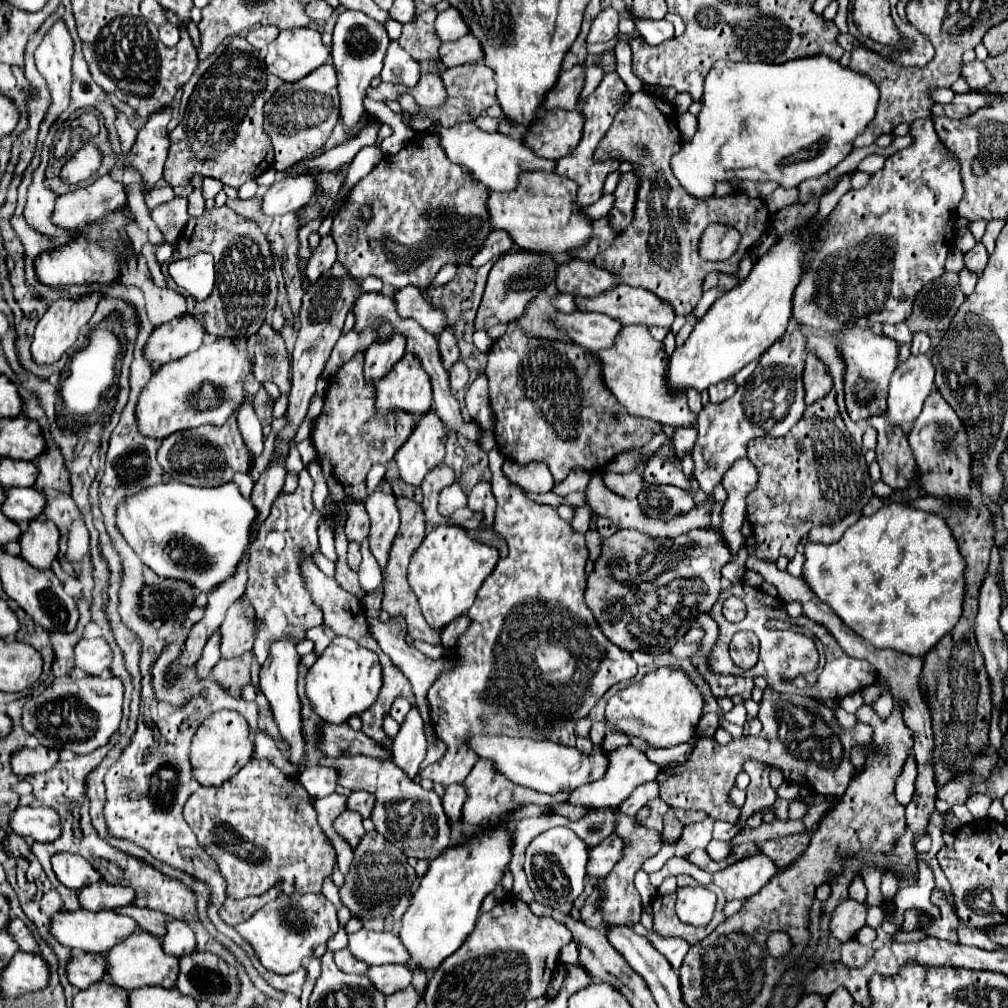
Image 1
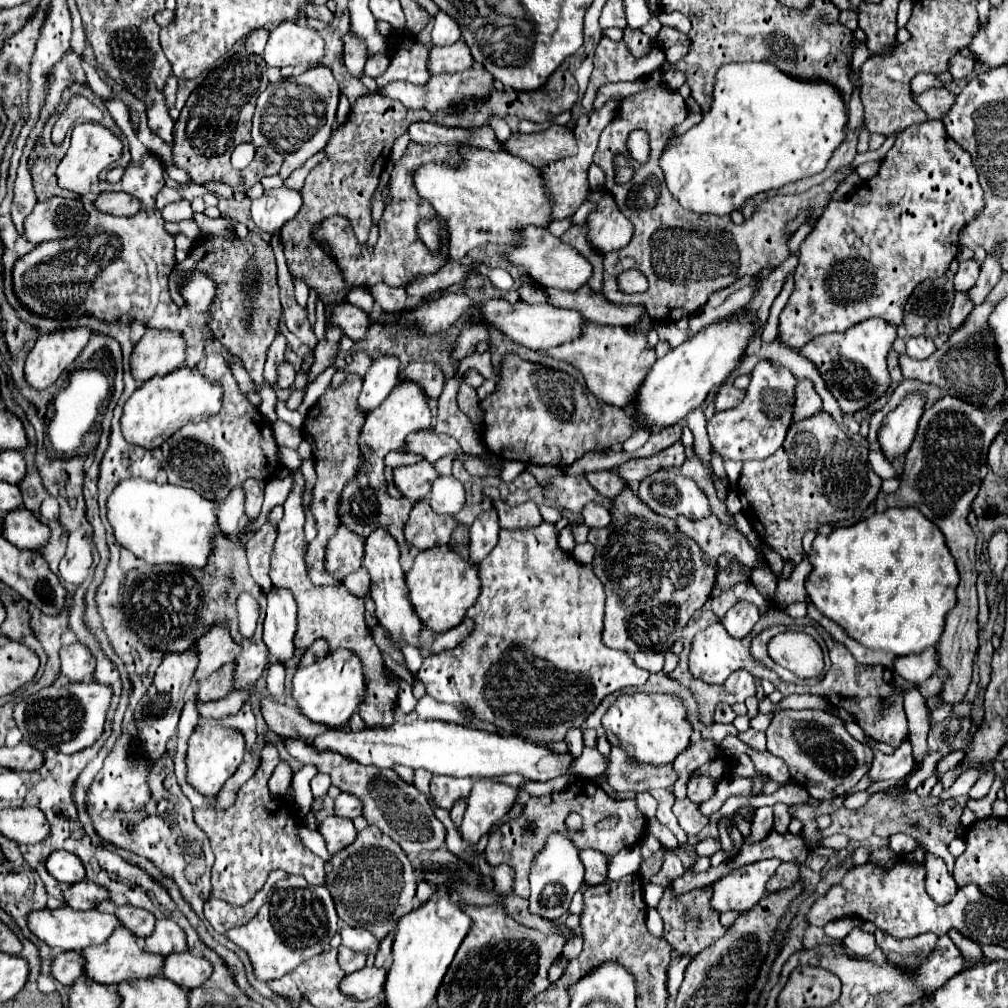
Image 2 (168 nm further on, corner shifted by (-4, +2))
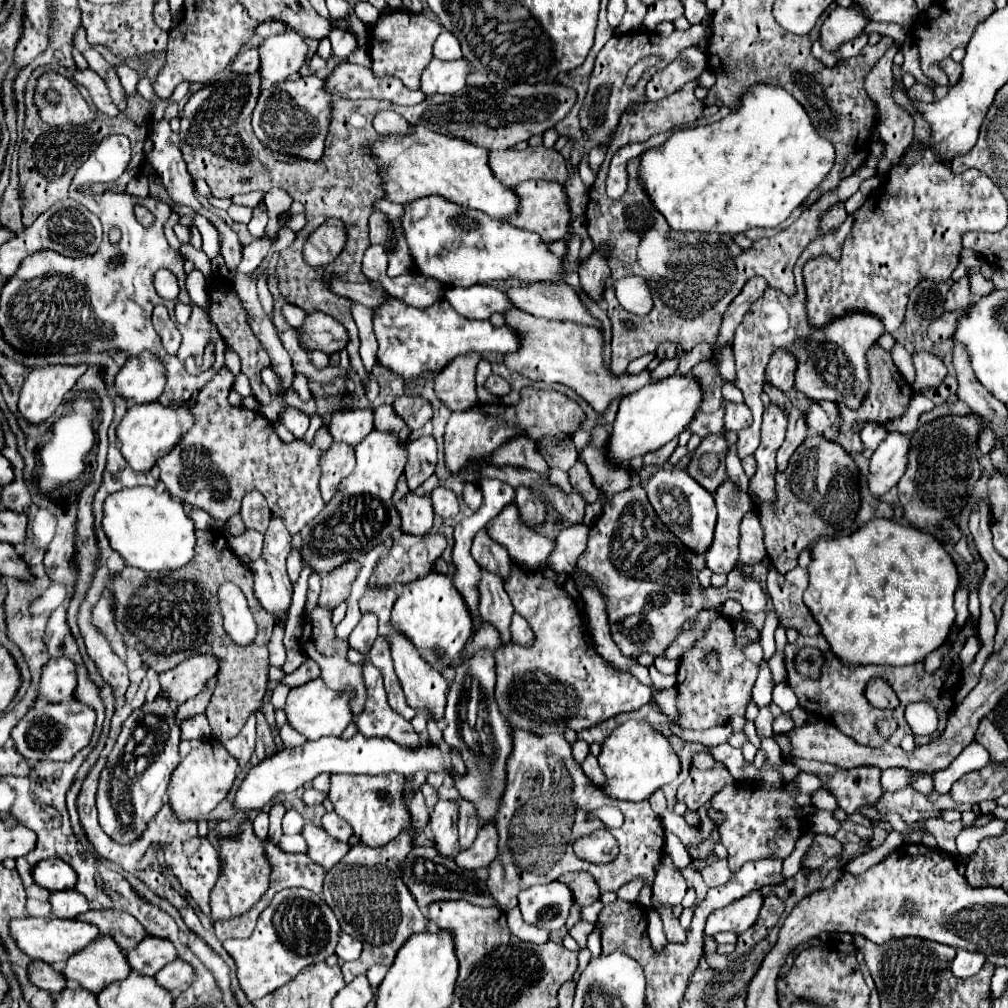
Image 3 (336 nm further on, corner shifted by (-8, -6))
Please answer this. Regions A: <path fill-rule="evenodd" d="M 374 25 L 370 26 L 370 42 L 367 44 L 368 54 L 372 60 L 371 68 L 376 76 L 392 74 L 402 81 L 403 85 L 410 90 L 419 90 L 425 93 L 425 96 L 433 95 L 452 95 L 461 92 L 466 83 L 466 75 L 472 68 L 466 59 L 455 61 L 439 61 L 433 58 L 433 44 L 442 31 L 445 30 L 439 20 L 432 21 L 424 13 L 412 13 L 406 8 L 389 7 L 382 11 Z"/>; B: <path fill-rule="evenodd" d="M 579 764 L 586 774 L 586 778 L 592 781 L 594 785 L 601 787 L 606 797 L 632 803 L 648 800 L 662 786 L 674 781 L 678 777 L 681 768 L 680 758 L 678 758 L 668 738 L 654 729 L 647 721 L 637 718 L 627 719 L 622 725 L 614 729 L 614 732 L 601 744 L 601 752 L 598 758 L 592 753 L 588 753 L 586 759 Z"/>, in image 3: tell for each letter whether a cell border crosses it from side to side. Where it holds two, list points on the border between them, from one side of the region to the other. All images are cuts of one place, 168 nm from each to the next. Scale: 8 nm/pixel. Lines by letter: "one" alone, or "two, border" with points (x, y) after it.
A: two, border (433, 58), (421, 72), (419, 89)
B: two, border (597, 758), (597, 764), (604, 777), (602, 787)

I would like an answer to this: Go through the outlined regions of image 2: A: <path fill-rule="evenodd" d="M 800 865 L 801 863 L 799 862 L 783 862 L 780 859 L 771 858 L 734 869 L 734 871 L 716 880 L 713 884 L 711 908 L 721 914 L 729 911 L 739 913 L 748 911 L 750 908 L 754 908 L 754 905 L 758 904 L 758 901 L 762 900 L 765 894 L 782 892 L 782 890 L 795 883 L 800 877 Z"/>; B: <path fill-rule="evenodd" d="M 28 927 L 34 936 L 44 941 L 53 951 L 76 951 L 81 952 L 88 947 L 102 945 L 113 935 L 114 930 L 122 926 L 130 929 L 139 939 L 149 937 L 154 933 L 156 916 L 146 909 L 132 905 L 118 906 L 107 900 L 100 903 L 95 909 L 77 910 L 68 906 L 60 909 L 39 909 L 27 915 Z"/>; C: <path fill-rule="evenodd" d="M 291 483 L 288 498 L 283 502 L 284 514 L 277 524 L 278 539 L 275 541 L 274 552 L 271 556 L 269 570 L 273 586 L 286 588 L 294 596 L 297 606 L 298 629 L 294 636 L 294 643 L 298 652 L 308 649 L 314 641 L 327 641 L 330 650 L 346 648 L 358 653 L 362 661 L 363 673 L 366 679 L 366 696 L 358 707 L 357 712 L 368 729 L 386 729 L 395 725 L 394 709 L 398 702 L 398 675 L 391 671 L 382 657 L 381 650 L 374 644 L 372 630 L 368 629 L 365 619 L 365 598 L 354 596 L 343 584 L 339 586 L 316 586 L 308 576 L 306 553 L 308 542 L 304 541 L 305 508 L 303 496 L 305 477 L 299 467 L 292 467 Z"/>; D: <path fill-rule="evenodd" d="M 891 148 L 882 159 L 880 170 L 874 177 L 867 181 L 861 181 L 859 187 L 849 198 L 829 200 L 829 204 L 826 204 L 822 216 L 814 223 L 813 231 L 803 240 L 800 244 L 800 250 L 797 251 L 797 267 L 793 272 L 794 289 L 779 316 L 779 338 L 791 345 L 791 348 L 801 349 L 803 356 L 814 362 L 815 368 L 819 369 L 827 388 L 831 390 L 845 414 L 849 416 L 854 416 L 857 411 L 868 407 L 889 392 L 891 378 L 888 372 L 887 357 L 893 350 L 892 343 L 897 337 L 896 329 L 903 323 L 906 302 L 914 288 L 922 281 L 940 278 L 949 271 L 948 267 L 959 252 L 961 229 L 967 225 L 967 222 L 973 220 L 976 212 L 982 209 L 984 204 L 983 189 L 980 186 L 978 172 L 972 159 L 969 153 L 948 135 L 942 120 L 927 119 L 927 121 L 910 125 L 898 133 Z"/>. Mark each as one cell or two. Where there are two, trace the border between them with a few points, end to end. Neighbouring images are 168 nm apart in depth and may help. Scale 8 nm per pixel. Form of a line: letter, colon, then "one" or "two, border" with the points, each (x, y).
A: two, border (783, 862), (766, 881), (765, 890), (767, 892)
B: two, border (95, 908), (113, 914), (122, 925)
C: one
D: two, border (896, 328), (890, 322), (874, 316), (861, 320), (841, 331), (816, 335), (800, 348)

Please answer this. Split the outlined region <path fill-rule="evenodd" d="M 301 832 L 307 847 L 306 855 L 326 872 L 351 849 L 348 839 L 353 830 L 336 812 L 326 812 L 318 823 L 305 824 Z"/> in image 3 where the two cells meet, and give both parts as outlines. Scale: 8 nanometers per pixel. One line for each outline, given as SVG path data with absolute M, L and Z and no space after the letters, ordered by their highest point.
M326 812L318 821L318 825L326 831L329 837L333 837L336 841L348 842L348 839L353 835L350 825L341 817L338 817L336 812Z
M310 822L305 824L301 832L300 836L304 839L307 847L306 855L310 857L314 863L323 867L326 872L329 871L329 869L333 869L334 865L336 865L344 855L347 855L351 849L348 842L336 841L333 837L329 837L326 831L319 827L318 823L312 824Z

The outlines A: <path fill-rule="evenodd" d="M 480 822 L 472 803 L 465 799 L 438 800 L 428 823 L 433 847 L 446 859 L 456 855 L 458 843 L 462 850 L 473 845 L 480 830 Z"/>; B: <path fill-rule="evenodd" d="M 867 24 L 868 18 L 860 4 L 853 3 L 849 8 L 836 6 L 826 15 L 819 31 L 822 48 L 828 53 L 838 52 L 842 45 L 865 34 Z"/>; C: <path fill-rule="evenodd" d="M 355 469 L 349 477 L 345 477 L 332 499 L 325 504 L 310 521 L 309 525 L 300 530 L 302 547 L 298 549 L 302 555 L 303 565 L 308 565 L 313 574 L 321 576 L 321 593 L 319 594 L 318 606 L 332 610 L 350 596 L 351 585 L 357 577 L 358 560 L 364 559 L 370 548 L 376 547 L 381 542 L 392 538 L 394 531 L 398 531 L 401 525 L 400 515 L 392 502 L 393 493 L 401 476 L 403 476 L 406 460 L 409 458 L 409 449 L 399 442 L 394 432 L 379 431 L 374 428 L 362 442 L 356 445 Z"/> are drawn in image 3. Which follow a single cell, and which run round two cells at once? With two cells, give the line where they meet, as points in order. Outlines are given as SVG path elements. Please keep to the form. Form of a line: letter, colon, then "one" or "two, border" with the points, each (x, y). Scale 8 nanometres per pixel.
A: two, border (455, 800), (457, 804), (456, 827), (459, 842)
B: one
C: two, border (357, 561), (347, 560), (321, 576)

